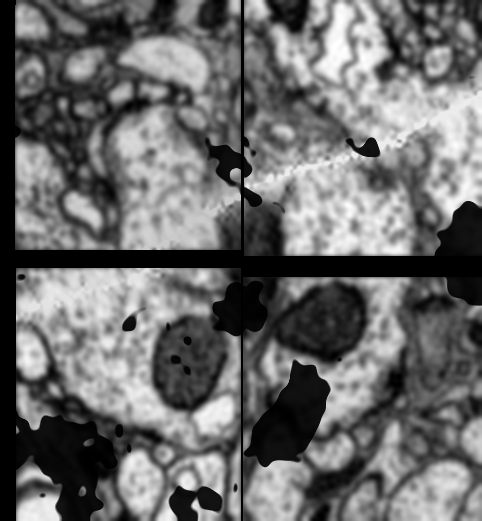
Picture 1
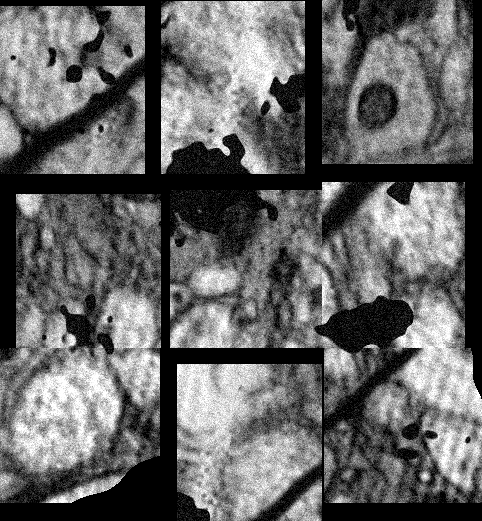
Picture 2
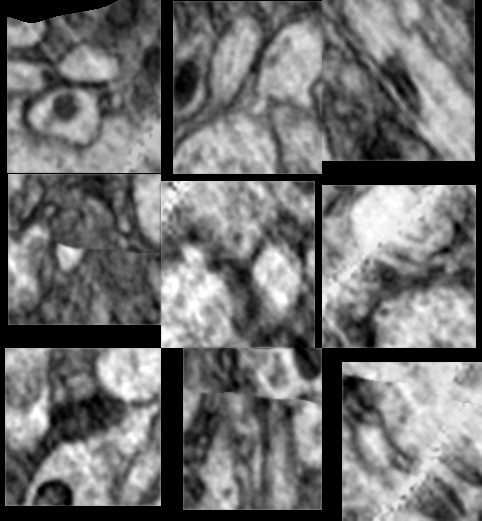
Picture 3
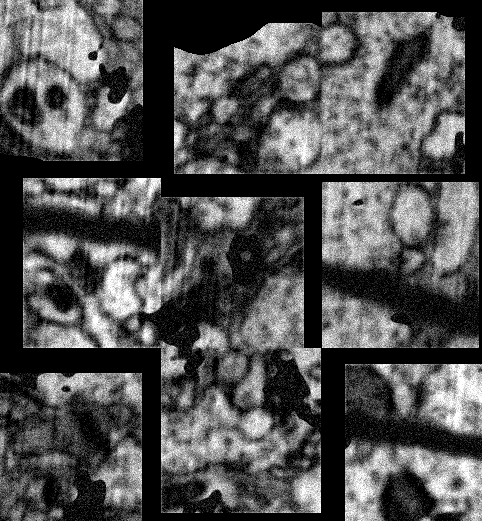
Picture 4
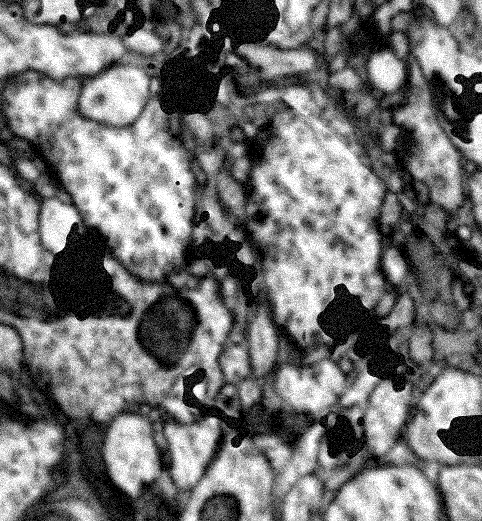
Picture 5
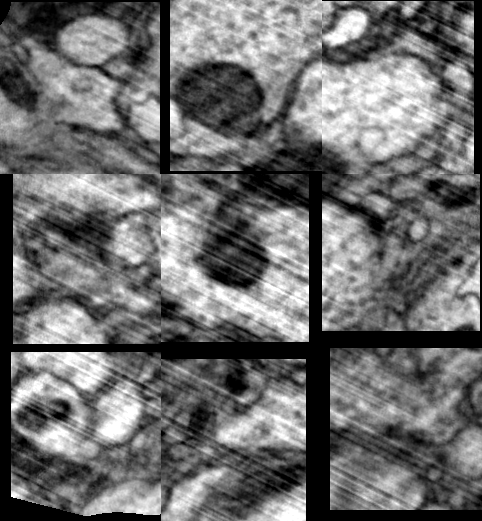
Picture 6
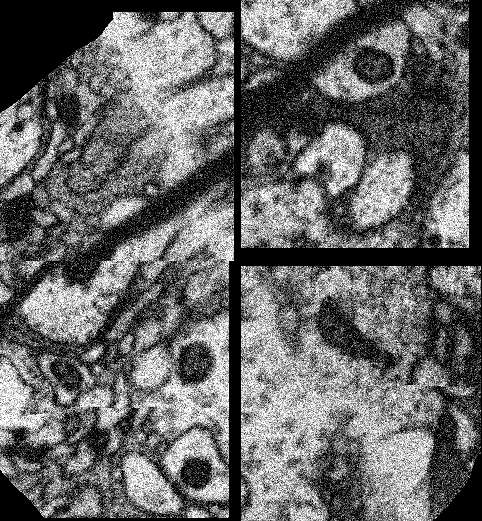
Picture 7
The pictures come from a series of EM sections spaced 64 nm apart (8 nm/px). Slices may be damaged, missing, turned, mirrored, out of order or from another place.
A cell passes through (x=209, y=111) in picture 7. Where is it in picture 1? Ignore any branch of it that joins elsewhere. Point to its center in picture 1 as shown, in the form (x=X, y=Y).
(x=358, y=516)

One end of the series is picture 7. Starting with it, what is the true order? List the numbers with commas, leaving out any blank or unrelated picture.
7, 3, 2, 5, 4, 6, 1

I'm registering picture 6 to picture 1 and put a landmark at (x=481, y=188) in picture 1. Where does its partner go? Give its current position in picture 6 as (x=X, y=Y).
(x=348, y=405)

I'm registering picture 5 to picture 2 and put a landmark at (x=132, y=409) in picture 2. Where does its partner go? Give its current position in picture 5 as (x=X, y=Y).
(x=448, y=519)

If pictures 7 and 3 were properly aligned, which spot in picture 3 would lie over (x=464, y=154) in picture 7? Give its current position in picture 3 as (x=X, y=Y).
(x=246, y=347)

